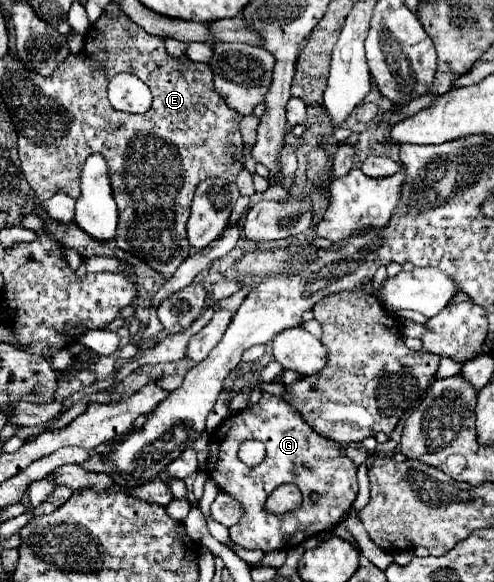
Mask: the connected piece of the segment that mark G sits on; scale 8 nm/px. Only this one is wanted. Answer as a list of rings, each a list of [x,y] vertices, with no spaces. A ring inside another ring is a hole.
[[[263,392],[257,404],[247,406],[237,414],[231,414],[217,428],[217,432],[211,434],[207,470],[209,478],[223,492],[235,498],[243,508],[243,516],[237,524],[229,528],[229,534],[233,542],[241,544],[247,550],[271,552],[281,548],[297,548],[307,538],[335,528],[341,522],[343,512],[351,508],[357,496],[357,466],[345,456],[339,446],[335,446],[333,440],[317,434],[291,404],[269,392]],[[249,438],[261,440],[267,448],[263,462],[253,468],[243,464],[237,456],[239,446]],[[285,482],[293,482],[299,486],[303,494],[303,504],[297,510],[285,512],[281,516],[267,512],[267,498],[277,486]],[[311,492],[321,494],[319,502],[311,500]]]

